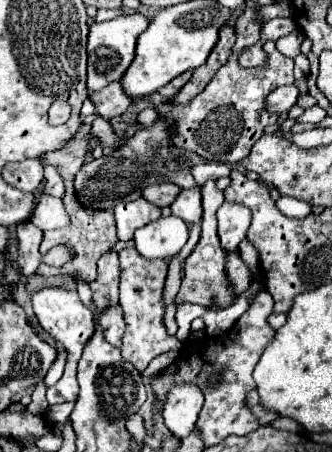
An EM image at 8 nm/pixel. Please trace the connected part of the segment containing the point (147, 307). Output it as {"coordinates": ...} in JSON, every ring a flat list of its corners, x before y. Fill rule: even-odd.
{"coordinates":[[122,248,118,252,120,258,120,306,124,310,124,322,126,330,122,336,122,356,134,364,136,370,144,372,152,358,164,352,179,351,182,344,175,337,166,332,164,326,164,286,166,286,166,274,168,274,168,262,166,260,154,260,146,262,144,258,138,258,138,252,134,248]]}

